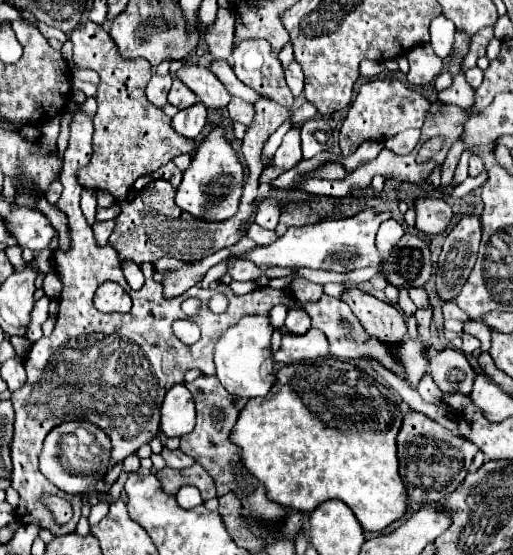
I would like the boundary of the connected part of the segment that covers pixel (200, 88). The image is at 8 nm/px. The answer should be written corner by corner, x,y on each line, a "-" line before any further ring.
183,65
177,73
177,79
183,81
197,97
199,101
209,109
223,109
231,101
229,91
223,87
223,83
205,67
197,65

